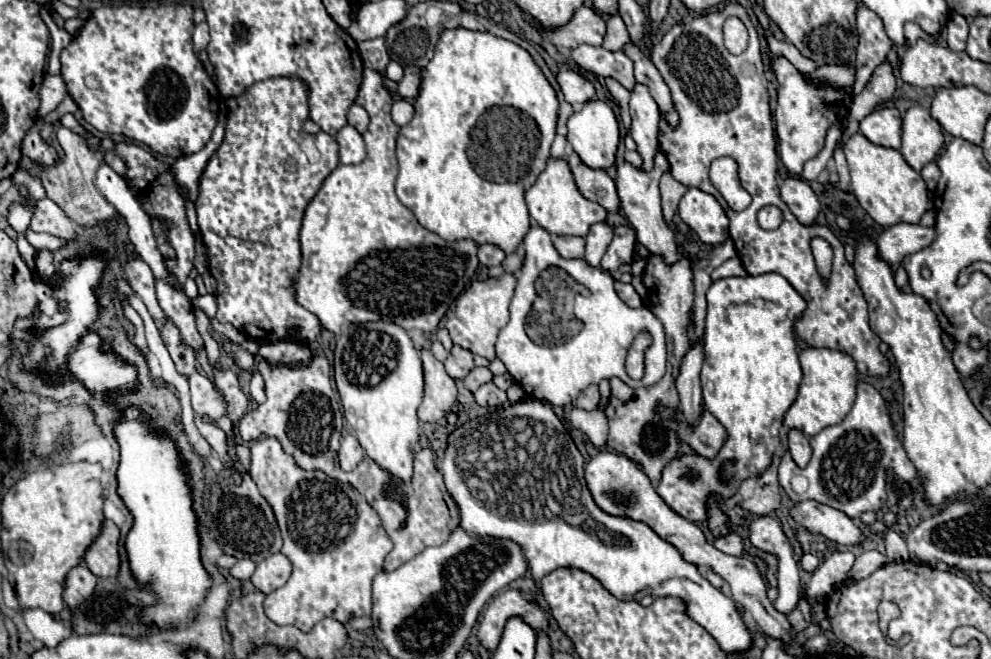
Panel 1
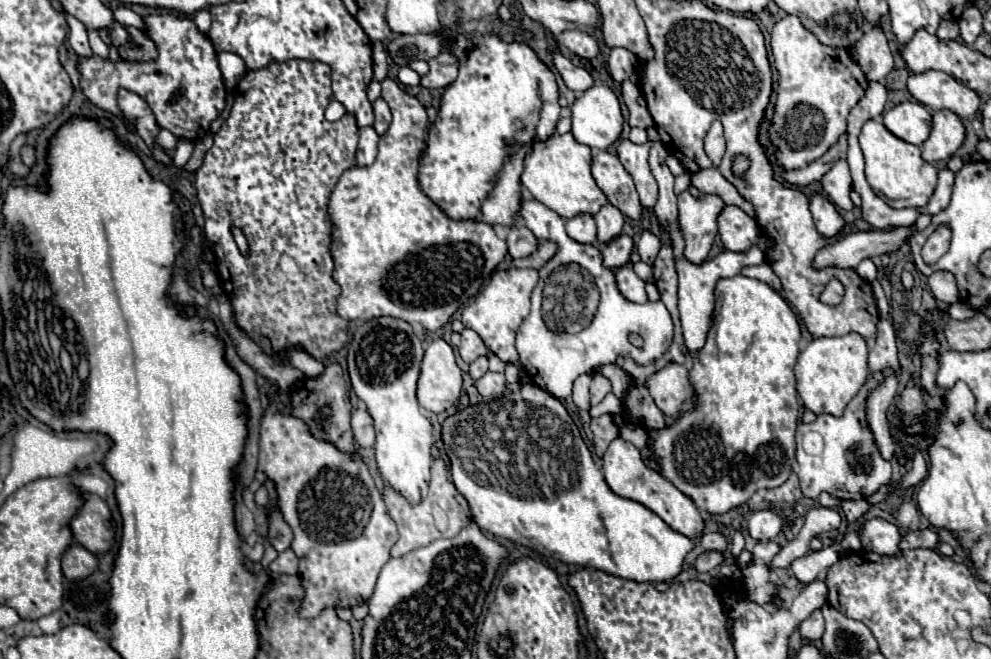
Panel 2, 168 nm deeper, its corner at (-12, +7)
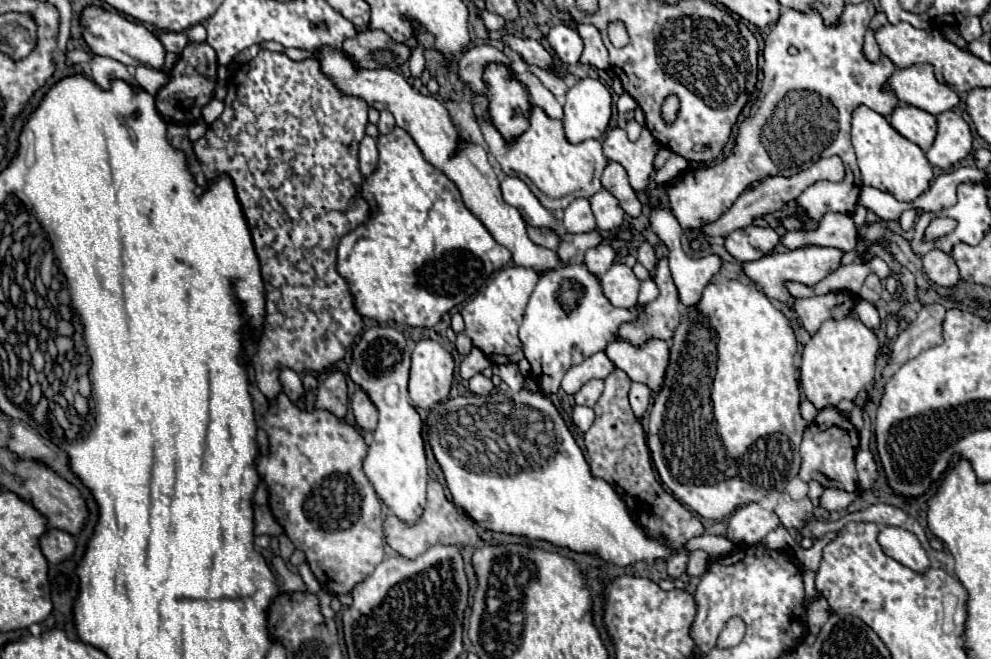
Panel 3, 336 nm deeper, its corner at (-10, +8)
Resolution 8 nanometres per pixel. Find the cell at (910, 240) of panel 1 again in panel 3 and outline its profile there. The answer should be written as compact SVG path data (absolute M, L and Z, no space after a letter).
M804 247L804 249L794 249L794 251L778 251L774 255L766 255L758 261L752 263L744 263L742 265L742 273L756 285L760 287L760 291L774 301L786 303L788 307L794 307L796 297L792 297L786 289L786 281L796 281L796 283L804 283L808 287L814 287L818 281L822 281L828 273L836 271L840 267L840 257L842 251L834 249L834 247Z

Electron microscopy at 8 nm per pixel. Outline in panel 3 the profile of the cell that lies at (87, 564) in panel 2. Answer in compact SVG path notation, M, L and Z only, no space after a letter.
M48 529L40 537L40 549L50 563L64 561L66 557L72 555L74 547L76 547L76 543L74 543L72 535L66 531L60 531L60 529Z

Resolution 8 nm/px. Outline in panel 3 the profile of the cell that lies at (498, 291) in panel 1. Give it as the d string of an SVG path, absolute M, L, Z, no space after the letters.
M504 267L498 273L494 273L494 277L486 283L482 291L476 293L472 301L468 301L462 307L460 313L466 323L464 333L468 335L472 345L478 347L494 365L518 363L520 359L524 359L522 343L518 339L518 327L522 323L526 301L534 291L538 279L538 273L534 273L532 269Z

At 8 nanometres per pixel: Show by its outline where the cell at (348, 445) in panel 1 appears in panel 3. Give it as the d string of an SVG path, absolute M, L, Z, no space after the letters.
M362 389L354 391L354 395L352 395L352 411L354 411L356 423L358 423L360 429L364 429L364 431L374 431L376 429L378 411L376 411L376 405L366 395L366 391L362 391Z

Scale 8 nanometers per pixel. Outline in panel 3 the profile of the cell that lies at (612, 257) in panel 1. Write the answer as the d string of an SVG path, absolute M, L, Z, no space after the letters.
M602 243L602 245L586 251L586 255L584 255L584 265L586 265L586 269L588 269L592 275L600 277L600 275L604 275L604 271L608 271L608 267L614 263L614 257L616 257L614 249L612 249L608 243Z

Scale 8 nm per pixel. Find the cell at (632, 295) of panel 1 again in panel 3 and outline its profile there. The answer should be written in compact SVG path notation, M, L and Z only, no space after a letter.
M614 263L602 277L600 277L600 287L604 297L614 305L614 307L626 307L630 309L636 305L638 297L638 287L640 281L632 273L630 267L624 263Z

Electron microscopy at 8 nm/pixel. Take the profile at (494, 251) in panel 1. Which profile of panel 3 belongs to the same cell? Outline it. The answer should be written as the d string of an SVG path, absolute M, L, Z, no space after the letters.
M528 227L528 237L548 249L556 249L560 245L560 235L554 229L538 229L538 227Z

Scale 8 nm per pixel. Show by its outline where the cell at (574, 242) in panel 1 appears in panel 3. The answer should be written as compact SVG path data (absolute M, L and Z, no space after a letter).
M574 199L566 209L564 209L564 229L568 233L588 233L596 229L596 221L590 209L588 199Z

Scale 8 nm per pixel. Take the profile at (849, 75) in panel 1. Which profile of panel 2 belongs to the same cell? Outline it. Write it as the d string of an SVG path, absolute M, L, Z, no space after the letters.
M870 28L850 50L850 56L862 68L868 80L882 82L886 74L894 68L892 52L882 28Z

